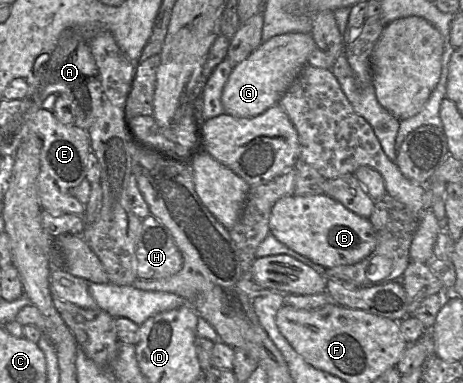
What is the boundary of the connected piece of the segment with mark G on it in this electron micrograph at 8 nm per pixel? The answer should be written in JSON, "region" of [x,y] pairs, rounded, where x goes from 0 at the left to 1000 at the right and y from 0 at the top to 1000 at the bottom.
{"region":[[[667,86],[605,89],[566,110],[529,157],[505,172],[477,251],[486,295],[542,308],[603,272],[607,253],[665,167],[665,149],[680,123],[683,112]]]}

